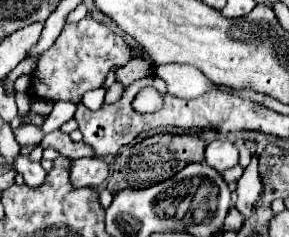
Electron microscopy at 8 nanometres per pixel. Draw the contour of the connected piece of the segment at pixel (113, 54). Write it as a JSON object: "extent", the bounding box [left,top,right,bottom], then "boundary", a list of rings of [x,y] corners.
{"extent":[28,18,130,102],"boundary":[[[82,18],[76,24],[66,24],[56,42],[38,58],[38,64],[32,72],[28,96],[44,102],[80,102],[84,92],[100,88],[108,72],[112,68],[124,66],[130,58],[130,46],[124,42],[124,38],[92,18]]]}

